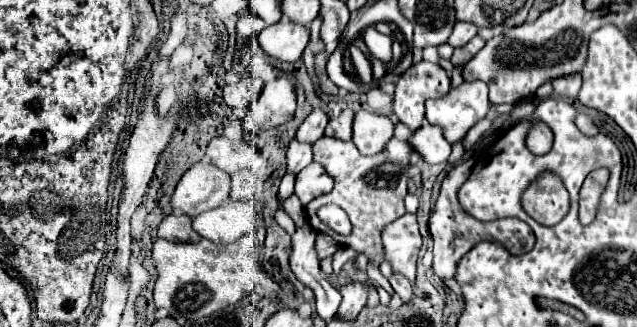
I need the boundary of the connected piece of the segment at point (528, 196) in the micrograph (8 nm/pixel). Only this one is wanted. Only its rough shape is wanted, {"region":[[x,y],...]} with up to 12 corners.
{"region":[[555,173],[521,195],[525,211],[541,225],[557,225],[569,193]]}

